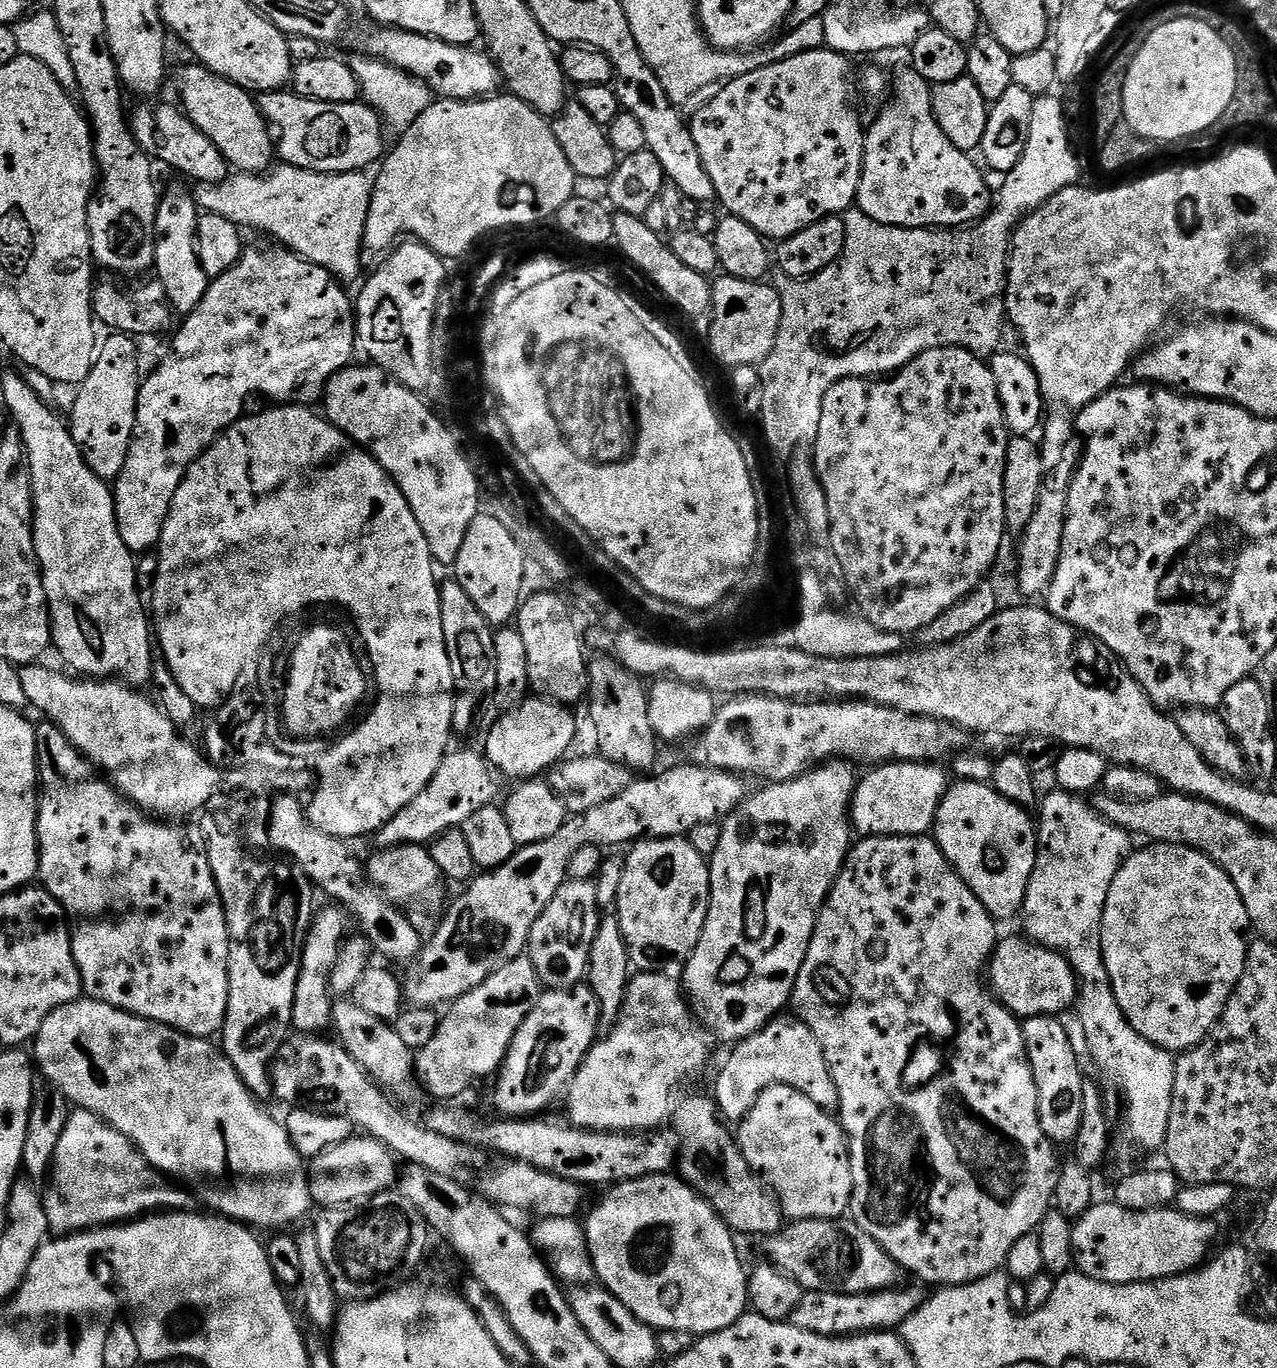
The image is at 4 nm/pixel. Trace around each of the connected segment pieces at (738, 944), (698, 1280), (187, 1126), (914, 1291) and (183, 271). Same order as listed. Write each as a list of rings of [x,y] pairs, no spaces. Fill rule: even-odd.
[[[830,760],[823,766],[817,766],[811,772],[803,772],[793,780],[782,780],[769,783],[761,792],[753,791],[745,798],[739,808],[732,812],[722,824],[722,842],[718,842],[718,850],[710,858],[708,873],[710,874],[710,898],[708,899],[708,913],[706,922],[702,926],[702,934],[698,938],[698,946],[690,954],[690,958],[682,965],[682,987],[684,995],[694,1013],[695,1019],[709,1033],[714,1034],[727,1046],[752,1036],[759,1028],[765,1028],[768,1021],[781,1015],[789,1007],[794,982],[798,978],[798,970],[802,970],[802,962],[806,962],[806,950],[810,946],[810,938],[814,934],[816,919],[824,900],[830,894],[844,860],[848,857],[848,850],[854,843],[854,829],[850,823],[850,805],[852,795],[856,793],[858,783],[857,773],[852,773],[849,763],[844,760]]]
[[[665,1174],[663,1176],[647,1176],[637,1180],[627,1180],[625,1184],[618,1184],[607,1189],[608,1192],[592,1209],[587,1209],[588,1217],[583,1217],[582,1227],[584,1237],[588,1243],[588,1253],[592,1259],[592,1265],[596,1271],[595,1279],[603,1287],[608,1289],[622,1306],[626,1306],[635,1314],[643,1324],[653,1330],[665,1332],[666,1330],[686,1330],[694,1338],[709,1336],[718,1330],[726,1330],[726,1326],[734,1326],[738,1318],[742,1318],[749,1311],[748,1303],[748,1278],[749,1273],[744,1272],[744,1264],[740,1261],[740,1252],[736,1249],[737,1237],[731,1228],[728,1227],[720,1215],[694,1191],[688,1184],[685,1184],[676,1174]]]
[[[81,998],[62,1006],[58,1010],[54,1010],[45,1018],[34,1041],[34,1047],[36,1047],[34,1060],[42,1073],[43,1079],[45,1076],[52,1083],[49,1085],[55,1091],[61,1092],[76,1108],[85,1108],[88,1112],[93,1112],[96,1116],[104,1119],[111,1128],[126,1134],[126,1138],[132,1140],[136,1149],[144,1155],[151,1168],[191,1189],[195,1199],[199,1203],[201,1200],[208,1207],[205,1209],[245,1226],[251,1226],[256,1230],[261,1230],[260,1228],[291,1229],[288,1228],[291,1224],[297,1223],[296,1225],[299,1225],[301,1223],[299,1220],[308,1211],[313,1211],[314,1208],[312,1195],[309,1192],[305,1161],[298,1154],[298,1150],[294,1150],[283,1123],[279,1119],[275,1120],[266,1109],[260,1108],[261,1101],[253,1096],[251,1090],[242,1082],[242,1078],[238,1078],[234,1066],[224,1057],[223,1051],[217,1045],[215,1048],[212,1043],[211,1039],[187,1036],[185,1032],[176,1032],[164,1024],[135,1016],[129,1012],[123,1012],[109,1004]]]
[[[923,1287],[884,1288],[880,1292],[862,1294],[838,1294],[837,1292],[805,1292],[792,1311],[790,1322],[798,1330],[810,1330],[810,1334],[823,1336],[856,1336],[859,1332],[886,1332],[899,1329],[914,1310],[924,1305],[926,1292]]]
[[[176,188],[159,197],[156,206],[156,262],[155,279],[164,287],[164,293],[177,317],[189,316],[202,302],[208,289],[210,278],[202,270],[200,255],[196,252],[196,231],[202,215],[192,194]]]

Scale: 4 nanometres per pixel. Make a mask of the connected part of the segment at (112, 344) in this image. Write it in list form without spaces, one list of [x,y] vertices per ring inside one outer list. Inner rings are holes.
[[[112,334],[109,337],[105,344],[103,341],[99,345],[90,374],[75,389],[76,401],[72,404],[70,427],[74,442],[82,450],[90,470],[94,470],[98,478],[114,482],[122,474],[122,466],[126,466],[142,371],[140,360],[136,357],[137,341],[123,334]]]

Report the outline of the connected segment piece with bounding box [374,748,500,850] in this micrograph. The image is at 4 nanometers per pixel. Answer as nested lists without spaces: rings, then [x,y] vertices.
[[[464,748],[461,752],[449,751],[442,758],[434,778],[390,822],[386,822],[374,833],[376,848],[401,848],[403,844],[431,845],[433,840],[449,832],[451,828],[463,829],[464,824],[478,810],[491,808],[497,803],[496,795],[500,788],[496,785],[497,777],[487,760],[479,751],[471,752]]]

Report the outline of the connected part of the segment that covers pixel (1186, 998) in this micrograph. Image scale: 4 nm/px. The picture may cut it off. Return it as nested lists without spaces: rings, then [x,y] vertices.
[[[1149,843],[1148,848],[1137,847],[1132,855],[1120,865],[1118,874],[1114,874],[1114,882],[1110,882],[1110,894],[1106,894],[1106,910],[1102,914],[1102,954],[1106,962],[1106,970],[1110,974],[1110,982],[1114,990],[1114,998],[1118,998],[1118,1006],[1122,1006],[1122,1014],[1154,1046],[1164,1048],[1166,1051],[1179,1054],[1188,1051],[1196,1044],[1201,1044],[1209,1030],[1218,1022],[1234,986],[1244,976],[1244,963],[1250,943],[1250,925],[1246,906],[1242,906],[1242,898],[1238,898],[1238,890],[1234,890],[1234,882],[1214,861],[1196,848],[1190,848],[1186,844],[1161,844]]]

